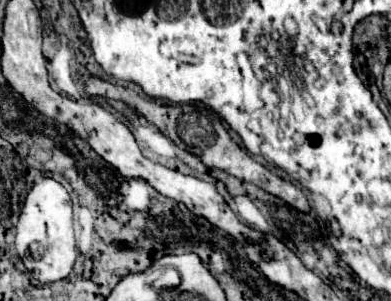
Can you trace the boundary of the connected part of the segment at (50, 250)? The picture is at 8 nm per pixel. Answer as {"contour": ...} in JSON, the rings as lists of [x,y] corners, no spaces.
{"contour":[[[52,178],[38,182],[26,196],[18,232],[16,232],[16,250],[28,268],[28,272],[38,282],[58,282],[68,278],[76,262],[76,242],[72,228],[72,202],[64,186]]]}

